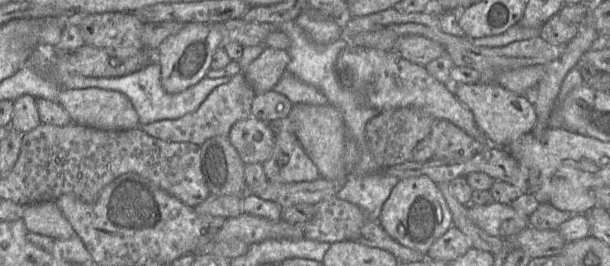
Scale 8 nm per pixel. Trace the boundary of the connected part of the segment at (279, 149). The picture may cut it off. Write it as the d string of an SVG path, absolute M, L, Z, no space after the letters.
M288 130L276 134L272 153L262 165L269 182L296 183L321 177L297 136Z

